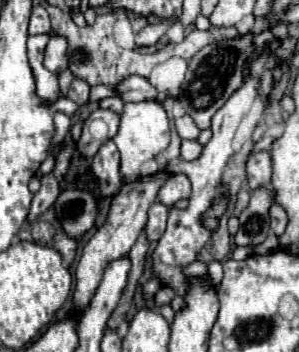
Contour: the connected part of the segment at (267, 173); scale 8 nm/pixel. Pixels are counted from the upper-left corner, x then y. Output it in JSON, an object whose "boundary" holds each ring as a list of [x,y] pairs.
{"boundary":[[[261,150],[261,152],[251,154],[249,160],[247,160],[249,186],[253,190],[271,186],[271,170],[273,170],[273,162],[271,162],[271,152],[269,150]]]}

